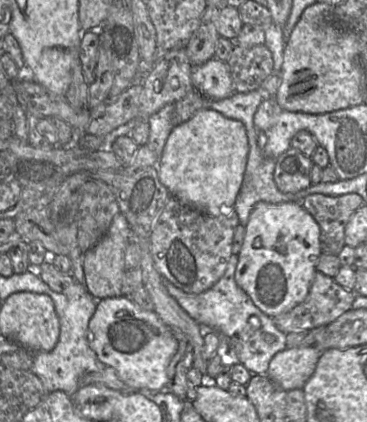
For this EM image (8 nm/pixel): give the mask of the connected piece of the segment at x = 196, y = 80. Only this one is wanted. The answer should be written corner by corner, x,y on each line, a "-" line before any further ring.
216,58
192,66
191,79
194,88
212,100
227,98
235,92
227,62

